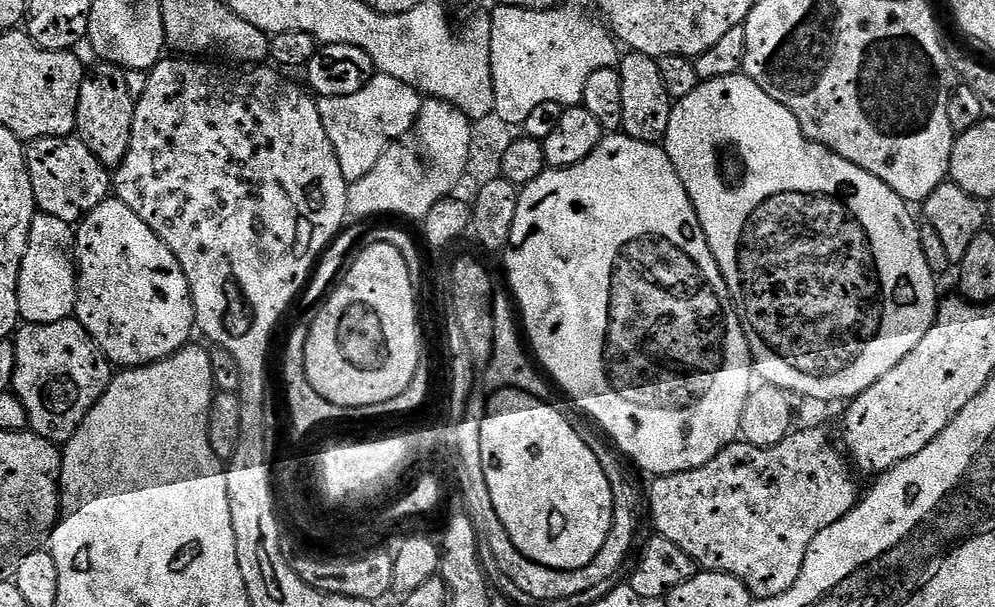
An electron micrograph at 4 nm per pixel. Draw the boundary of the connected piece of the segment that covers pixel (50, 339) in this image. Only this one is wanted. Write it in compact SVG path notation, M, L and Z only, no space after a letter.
M75 318L53 324L25 323L15 333L14 343L16 365L11 391L22 402L31 431L63 446L76 433L105 387L106 376L104 380L104 372L100 369L101 353L88 331Z

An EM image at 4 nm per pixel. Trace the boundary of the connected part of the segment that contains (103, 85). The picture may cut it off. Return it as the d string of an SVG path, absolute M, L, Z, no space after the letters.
M107 62L99 65L101 68L96 73L85 75L82 86L80 87L80 97L76 107L76 126L79 139L84 141L90 151L104 163L105 168L115 170L123 164L126 154L130 150L130 138L132 137L132 123L136 113L136 100L132 88L128 85L129 77L125 75L119 67Z

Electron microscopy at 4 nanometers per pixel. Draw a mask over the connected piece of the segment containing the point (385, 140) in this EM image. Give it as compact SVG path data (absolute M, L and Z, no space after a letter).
M383 74L373 75L372 81L358 94L353 96L329 96L319 101L320 117L326 126L326 134L330 134L330 142L338 154L338 166L342 166L342 174L349 184L358 182L378 166L378 160L390 145L403 141L404 136L417 127L422 107L421 93L410 84L404 84L398 78Z

